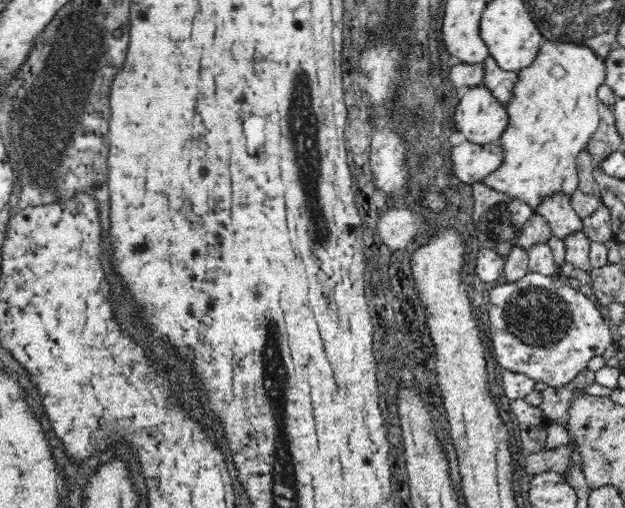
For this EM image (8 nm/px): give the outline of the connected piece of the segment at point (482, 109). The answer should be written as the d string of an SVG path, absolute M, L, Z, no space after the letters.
M480 85L470 88L460 99L453 119L455 127L467 141L485 146L499 142L501 134L507 129L509 114L507 114L507 105L497 102L497 98L493 97L493 94L485 89L485 86Z

